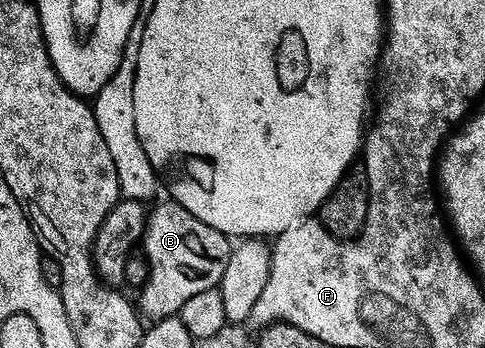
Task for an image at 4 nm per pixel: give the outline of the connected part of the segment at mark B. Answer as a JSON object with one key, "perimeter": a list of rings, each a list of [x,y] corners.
{"perimeter":[[[165,200],[159,204],[155,210],[151,209],[146,215],[146,230],[142,233],[142,240],[140,243],[140,250],[146,253],[146,266],[150,271],[146,274],[146,283],[142,286],[142,295],[136,298],[136,306],[139,311],[147,319],[157,320],[160,318],[173,318],[181,311],[184,304],[188,304],[188,300],[192,300],[192,296],[196,296],[196,292],[204,292],[205,290],[215,289],[221,283],[224,276],[224,268],[228,268],[228,260],[230,259],[230,252],[232,249],[232,242],[227,235],[222,234],[216,228],[212,228],[208,224],[204,224],[204,220],[196,220],[196,216],[192,216],[192,212],[188,212],[188,208],[184,208],[179,202],[173,200]]]}

